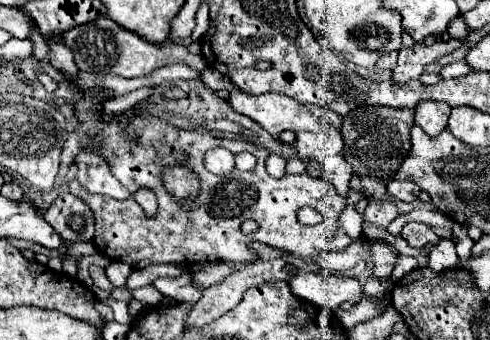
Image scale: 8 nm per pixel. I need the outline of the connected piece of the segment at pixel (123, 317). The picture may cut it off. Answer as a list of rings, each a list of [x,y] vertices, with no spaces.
[[[108,299],[107,304],[114,309],[114,313],[116,315],[116,322],[120,324],[127,324],[130,322],[130,315],[128,311],[128,305],[120,302],[120,301],[113,301]]]

